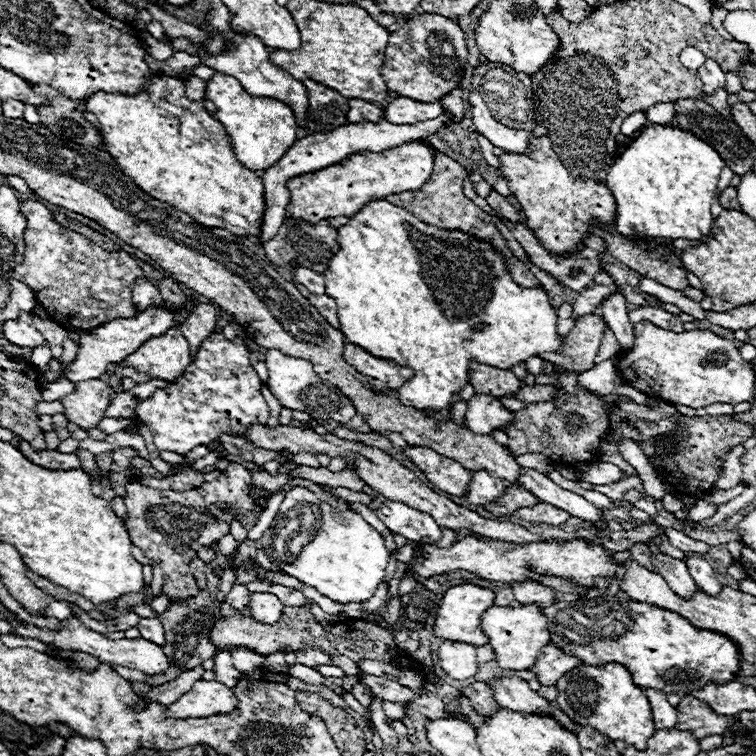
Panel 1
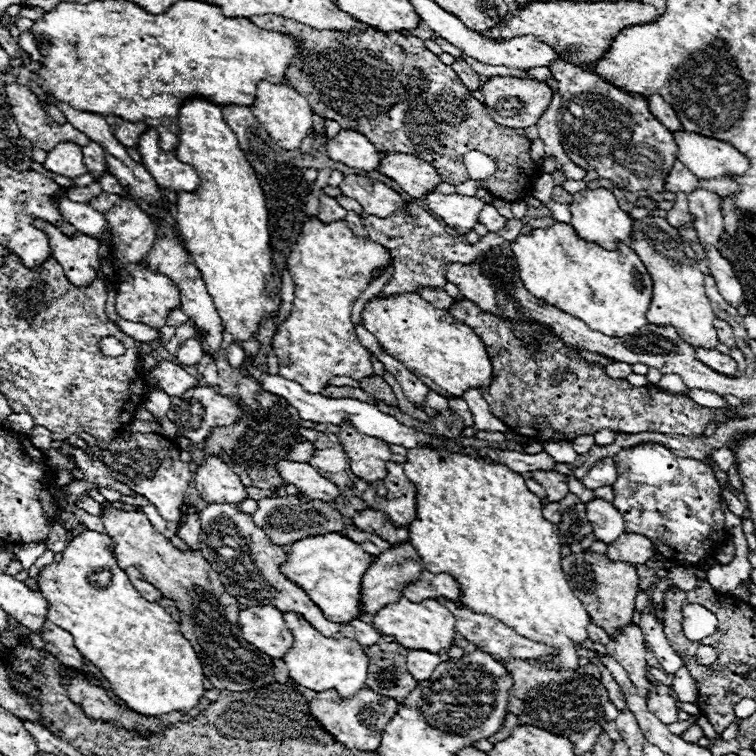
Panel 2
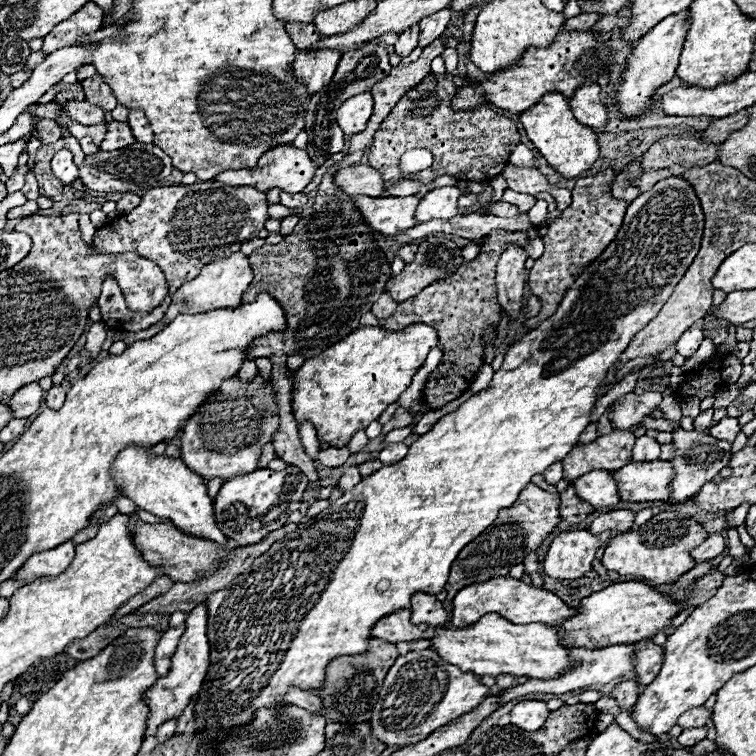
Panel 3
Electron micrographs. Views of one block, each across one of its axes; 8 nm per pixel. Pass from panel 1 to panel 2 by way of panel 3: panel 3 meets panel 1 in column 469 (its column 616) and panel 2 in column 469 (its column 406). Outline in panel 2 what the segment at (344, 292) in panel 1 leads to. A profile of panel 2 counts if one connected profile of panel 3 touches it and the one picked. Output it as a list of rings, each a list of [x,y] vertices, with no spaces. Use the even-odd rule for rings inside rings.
[[[422,448],[422,450],[408,450],[406,454],[406,462],[402,464],[404,466],[404,472],[406,472],[406,478],[416,486],[416,518],[414,522],[410,524],[410,542],[414,544],[414,548],[418,550],[420,558],[422,558],[422,564],[428,572],[434,572],[434,574],[440,574],[440,572],[446,572],[450,574],[458,586],[460,586],[460,592],[462,592],[462,602],[478,612],[478,614],[490,614],[490,616],[496,616],[500,622],[504,622],[506,626],[518,630],[518,634],[522,636],[528,636],[536,642],[544,642],[548,646],[554,646],[560,650],[558,656],[554,658],[540,658],[536,660],[536,664],[548,664],[550,668],[554,670],[578,670],[580,668],[580,658],[576,654],[576,648],[574,644],[584,644],[584,640],[588,638],[586,634],[586,626],[590,622],[590,616],[588,612],[584,610],[582,602],[574,596],[574,592],[570,590],[570,584],[566,580],[566,574],[562,572],[560,568],[560,540],[554,532],[554,524],[548,522],[544,516],[542,516],[542,504],[540,504],[540,498],[536,494],[532,494],[528,488],[526,488],[526,480],[522,478],[522,474],[518,472],[512,472],[508,466],[504,464],[492,464],[492,462],[486,462],[484,458],[476,456],[476,454],[464,454],[464,452],[446,452],[446,450],[436,450],[436,448]]]

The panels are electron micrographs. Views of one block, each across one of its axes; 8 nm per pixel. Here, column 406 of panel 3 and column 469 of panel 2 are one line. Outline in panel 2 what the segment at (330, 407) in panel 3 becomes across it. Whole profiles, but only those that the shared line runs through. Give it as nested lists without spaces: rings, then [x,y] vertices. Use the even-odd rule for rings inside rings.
[[[420,294],[370,298],[362,310],[362,326],[378,338],[388,356],[402,362],[430,390],[446,398],[462,396],[468,388],[488,386],[492,380],[492,362],[476,332],[450,316],[448,310],[434,308]]]

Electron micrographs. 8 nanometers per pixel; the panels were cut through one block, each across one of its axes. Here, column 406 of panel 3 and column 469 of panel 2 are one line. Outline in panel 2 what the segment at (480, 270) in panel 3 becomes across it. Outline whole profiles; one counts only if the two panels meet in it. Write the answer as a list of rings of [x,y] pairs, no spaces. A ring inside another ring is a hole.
[[[466,298],[454,300],[448,312],[482,338],[492,360],[494,378],[488,388],[482,388],[490,412],[512,432],[534,442],[572,442],[600,428],[626,434],[662,432],[698,438],[712,420],[712,410],[696,404],[686,394],[672,394],[652,384],[632,386],[626,380],[606,376],[604,366],[588,362],[578,350],[570,350],[548,326],[504,320],[496,314],[482,312]]]

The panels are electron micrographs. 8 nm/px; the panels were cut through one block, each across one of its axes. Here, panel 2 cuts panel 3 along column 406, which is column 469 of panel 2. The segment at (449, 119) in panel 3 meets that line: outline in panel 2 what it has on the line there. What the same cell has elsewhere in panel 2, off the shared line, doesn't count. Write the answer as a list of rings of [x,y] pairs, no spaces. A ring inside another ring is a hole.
[[[274,14],[250,16],[248,20],[266,30],[290,34],[290,38],[300,42],[300,52],[296,54],[294,60],[290,60],[290,66],[284,76],[286,84],[298,90],[300,94],[304,94],[312,110],[322,118],[336,120],[342,128],[356,130],[366,138],[370,138],[370,142],[376,146],[378,152],[414,154],[430,162],[444,182],[456,186],[458,182],[468,180],[468,172],[464,168],[462,156],[468,150],[478,150],[496,162],[496,174],[486,180],[478,180],[480,188],[486,188],[488,192],[492,192],[494,196],[506,202],[516,202],[528,190],[532,190],[534,180],[542,170],[536,168],[536,164],[530,158],[530,140],[526,138],[524,130],[512,130],[496,124],[490,118],[488,108],[480,100],[476,100],[470,94],[470,90],[466,90],[466,86],[452,70],[452,66],[442,64],[440,58],[432,54],[420,38],[412,34],[402,36],[400,32],[382,32],[376,30],[374,26],[370,26],[360,36],[340,30],[316,30],[312,26]]]

